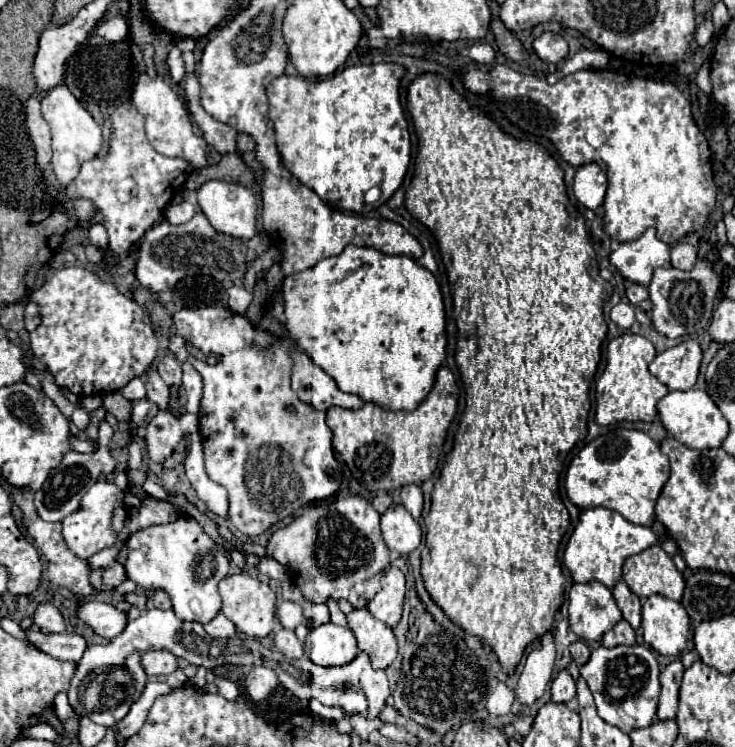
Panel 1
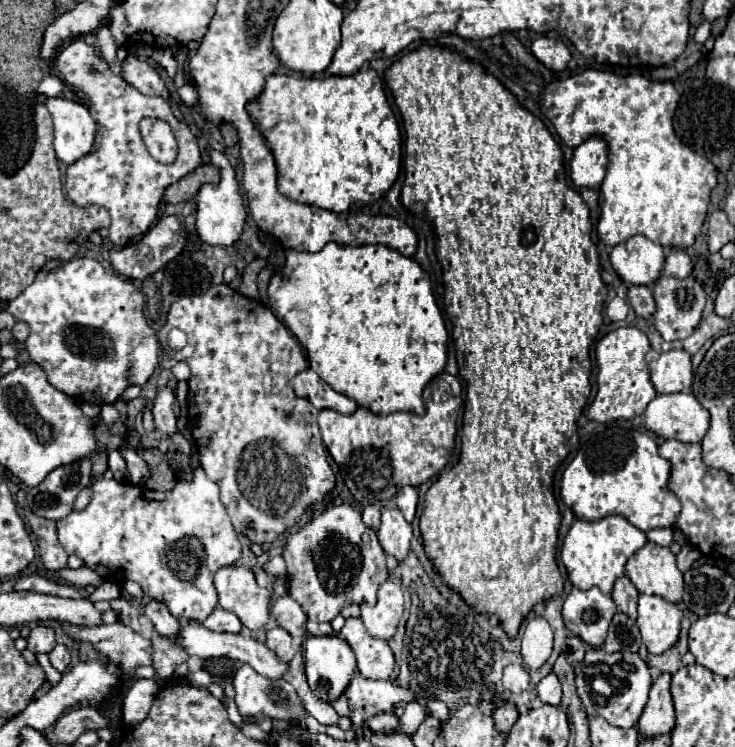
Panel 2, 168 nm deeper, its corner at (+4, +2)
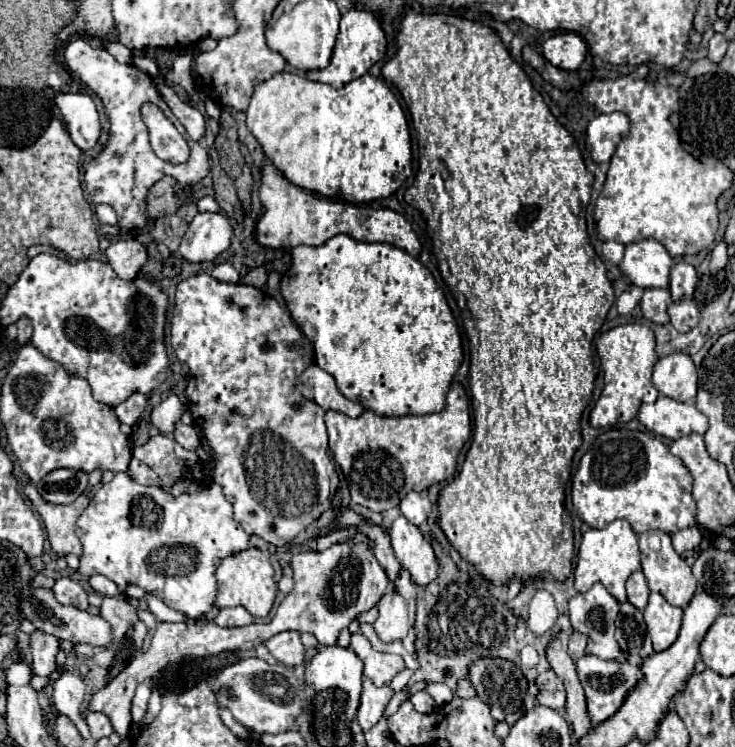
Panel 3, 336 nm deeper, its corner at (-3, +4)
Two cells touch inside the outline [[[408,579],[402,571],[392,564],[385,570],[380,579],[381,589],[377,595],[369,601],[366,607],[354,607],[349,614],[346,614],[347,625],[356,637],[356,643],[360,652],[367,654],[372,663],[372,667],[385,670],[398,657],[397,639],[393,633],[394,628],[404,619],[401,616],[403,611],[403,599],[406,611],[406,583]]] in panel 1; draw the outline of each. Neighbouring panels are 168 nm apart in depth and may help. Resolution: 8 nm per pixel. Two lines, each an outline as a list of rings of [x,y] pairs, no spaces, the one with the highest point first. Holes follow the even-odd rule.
[[[390,564],[380,579],[380,591],[366,605],[366,609],[371,615],[378,621],[383,621],[388,627],[395,628],[404,619],[404,615],[401,616],[401,611],[403,611],[403,599],[406,611],[405,581],[407,579],[408,576]]]
[[[354,607],[346,614],[347,625],[356,637],[360,652],[367,654],[372,667],[385,670],[398,657],[394,628],[378,621],[366,607]]]

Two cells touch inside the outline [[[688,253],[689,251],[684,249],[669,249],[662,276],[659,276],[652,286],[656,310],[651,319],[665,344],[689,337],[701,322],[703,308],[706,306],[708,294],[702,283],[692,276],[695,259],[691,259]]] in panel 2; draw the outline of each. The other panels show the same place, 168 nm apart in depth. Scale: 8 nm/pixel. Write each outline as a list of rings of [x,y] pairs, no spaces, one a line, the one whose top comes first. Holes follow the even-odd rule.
[[[669,249],[664,263],[662,276],[686,278],[692,276],[694,257],[687,255],[689,251],[684,249]]]
[[[659,276],[652,286],[652,292],[656,310],[651,319],[665,344],[689,337],[701,322],[703,308],[706,306],[708,294],[706,294],[702,283],[694,276],[686,278]]]

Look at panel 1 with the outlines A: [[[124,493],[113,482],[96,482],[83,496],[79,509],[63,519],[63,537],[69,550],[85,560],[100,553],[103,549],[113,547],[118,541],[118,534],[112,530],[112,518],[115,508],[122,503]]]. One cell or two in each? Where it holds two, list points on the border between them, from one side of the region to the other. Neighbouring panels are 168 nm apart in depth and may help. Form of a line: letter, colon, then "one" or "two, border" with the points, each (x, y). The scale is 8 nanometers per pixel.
A: one

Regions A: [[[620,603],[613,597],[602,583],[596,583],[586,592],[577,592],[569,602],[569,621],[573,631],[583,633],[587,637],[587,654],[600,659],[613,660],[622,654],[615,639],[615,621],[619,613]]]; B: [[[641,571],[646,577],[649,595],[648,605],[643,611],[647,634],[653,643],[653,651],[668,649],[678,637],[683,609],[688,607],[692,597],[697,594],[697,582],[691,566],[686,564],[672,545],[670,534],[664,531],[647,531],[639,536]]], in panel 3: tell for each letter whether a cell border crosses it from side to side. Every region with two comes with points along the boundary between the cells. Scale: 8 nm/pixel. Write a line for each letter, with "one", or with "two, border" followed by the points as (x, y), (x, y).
A: one
B: two, border (651, 592), (661, 594), (671, 604), (678, 606), (682, 610)

